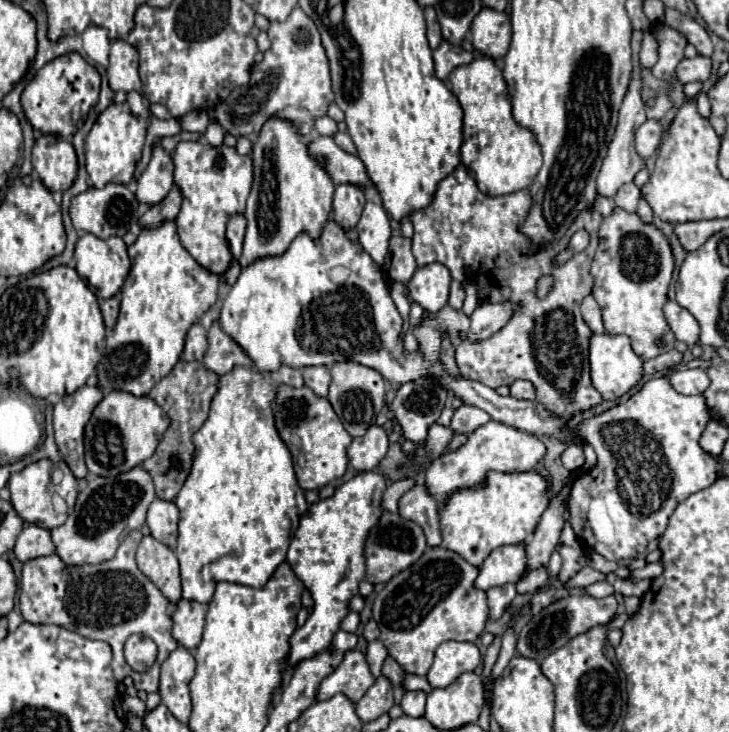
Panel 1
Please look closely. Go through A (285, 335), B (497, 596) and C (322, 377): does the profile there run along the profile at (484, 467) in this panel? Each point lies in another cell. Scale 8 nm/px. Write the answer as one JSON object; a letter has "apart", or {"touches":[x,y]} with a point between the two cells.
{"A":{"touches":[514,426]},"B":"apart","C":"apart"}

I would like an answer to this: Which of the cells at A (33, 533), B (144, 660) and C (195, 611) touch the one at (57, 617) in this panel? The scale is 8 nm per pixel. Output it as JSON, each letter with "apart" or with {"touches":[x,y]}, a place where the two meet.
{"A":{"touches":[39,556]},"B":{"touches":[125,658]},"C":{"touches":[171,632]}}

